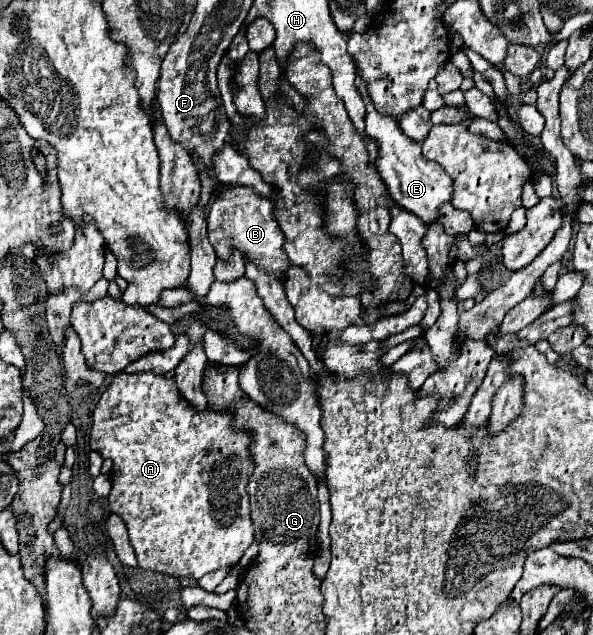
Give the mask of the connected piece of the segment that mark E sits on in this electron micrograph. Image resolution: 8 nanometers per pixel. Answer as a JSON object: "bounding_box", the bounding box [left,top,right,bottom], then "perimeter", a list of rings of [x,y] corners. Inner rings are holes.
{"bounding_box":[355,74,453,222],"perimeter":[[[359,74],[355,78],[355,84],[357,84],[357,90],[365,102],[365,110],[367,110],[365,112],[365,134],[371,136],[371,140],[375,140],[375,144],[377,144],[375,166],[381,172],[385,184],[389,184],[389,194],[393,198],[393,202],[399,204],[403,210],[409,210],[415,216],[419,216],[423,222],[437,220],[439,206],[443,202],[451,200],[451,190],[453,190],[451,178],[447,178],[445,170],[439,164],[427,160],[421,154],[421,144],[407,138],[403,134],[403,130],[399,130],[399,122],[395,118],[387,118],[385,114],[375,112],[373,102],[371,102],[369,92],[367,92],[367,82]]]}

